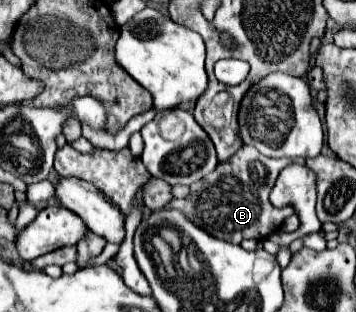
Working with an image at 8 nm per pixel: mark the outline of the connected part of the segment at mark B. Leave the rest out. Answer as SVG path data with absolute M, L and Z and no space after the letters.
M243 145L227 163L219 163L207 179L193 183L187 199L173 199L167 209L183 211L189 219L193 219L193 223L207 229L217 239L225 239L229 243L241 243L243 239L261 241L277 231L289 215L293 215L291 209L275 209L269 203L269 191L275 185L279 171L289 163L303 163L303 159L269 159L255 147Z

